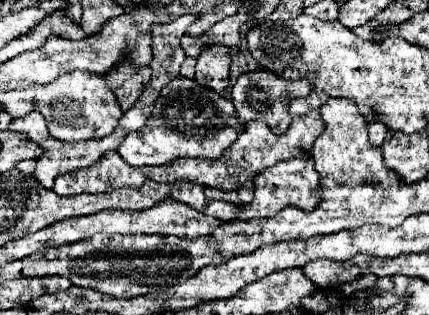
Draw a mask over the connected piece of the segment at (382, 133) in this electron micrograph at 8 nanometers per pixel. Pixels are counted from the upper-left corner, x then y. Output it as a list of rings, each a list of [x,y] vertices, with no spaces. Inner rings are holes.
[[[370,123],[368,131],[370,131],[370,143],[374,143],[374,145],[382,145],[382,141],[388,133],[388,129],[382,123]]]

